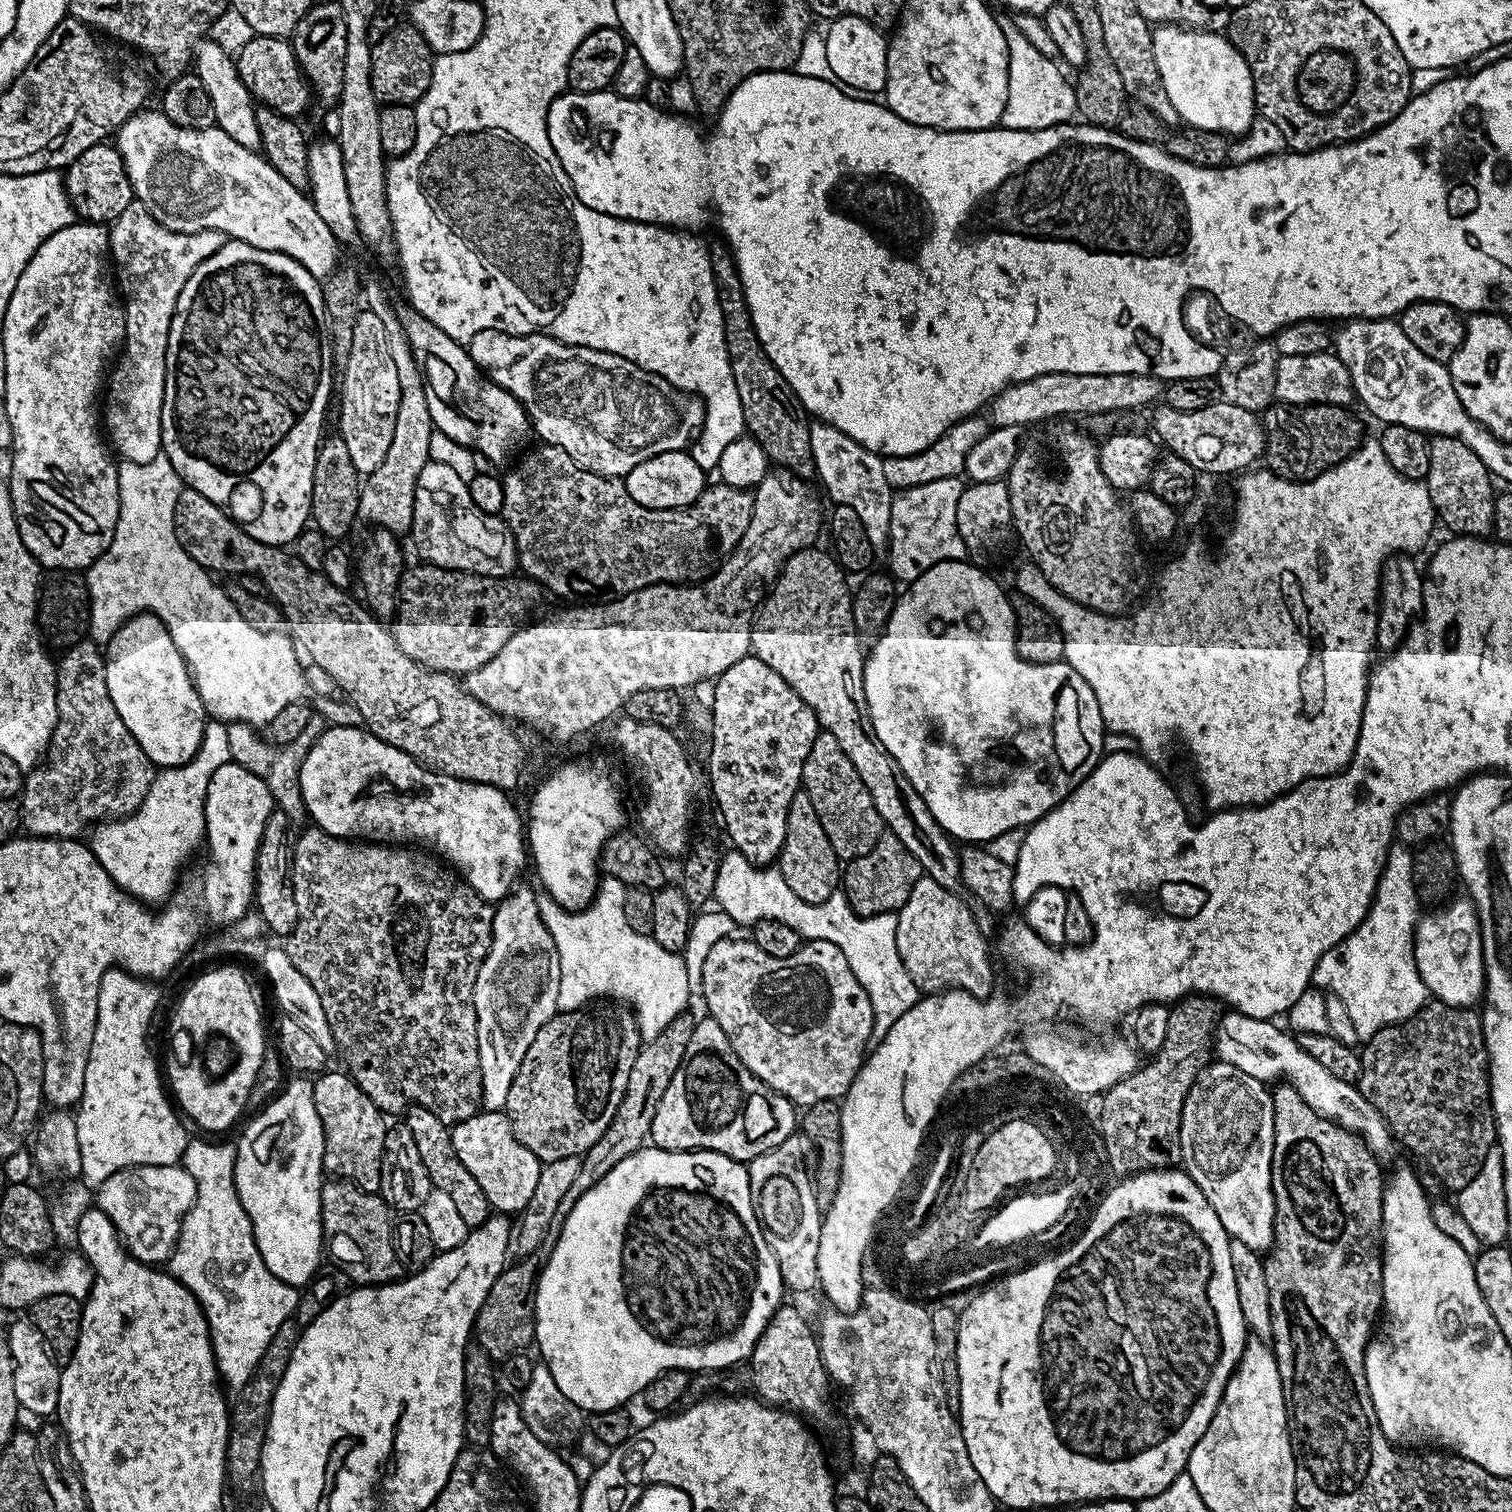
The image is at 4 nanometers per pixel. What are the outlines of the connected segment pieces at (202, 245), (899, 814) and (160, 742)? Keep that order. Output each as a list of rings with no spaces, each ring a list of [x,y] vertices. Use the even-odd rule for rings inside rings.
[[[136,206],[122,210],[110,225],[108,251],[122,293],[125,338],[112,381],[106,384],[106,396],[108,392],[108,424],[121,461],[145,464],[161,455],[168,331],[176,313],[178,294],[182,294],[190,274],[206,258],[222,250],[225,242],[223,232],[171,232],[152,219],[145,208]]]
[[[819,547],[803,548],[794,553],[780,569],[779,579],[771,585],[772,593],[764,600],[764,609],[752,622],[752,647],[751,655],[766,662],[774,674],[778,674],[814,710],[816,720],[821,729],[834,738],[838,738],[838,746],[846,750],[846,758],[854,762],[854,770],[858,770],[858,778],[866,782],[866,790],[870,790],[870,798],[874,798],[874,806],[878,806],[878,814],[882,818],[885,829],[893,832],[895,836],[904,836],[908,840],[908,851],[918,858],[918,862],[924,867],[925,873],[930,876],[936,872],[944,884],[948,884],[946,890],[956,892],[961,883],[960,878],[960,854],[953,837],[938,826],[938,822],[930,814],[926,802],[910,786],[910,778],[902,774],[898,762],[883,748],[874,734],[874,726],[870,722],[868,703],[866,702],[866,690],[864,689],[864,661],[865,649],[860,649],[861,637],[858,635],[852,621],[852,592],[846,579],[846,573],[836,562],[836,557],[831,551],[819,552]]]
[[[150,612],[130,616],[112,635],[103,653],[106,690],[110,690],[110,702],[114,702],[114,710],[118,710],[122,722],[126,722],[126,730],[134,734],[134,742],[138,742],[138,746],[146,750],[146,758],[150,758],[157,769],[178,768],[190,758],[194,758],[204,737],[204,703],[180,651],[174,646],[164,624]]]

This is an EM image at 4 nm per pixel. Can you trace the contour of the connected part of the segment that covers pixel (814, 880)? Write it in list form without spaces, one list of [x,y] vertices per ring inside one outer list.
[[[802,790],[794,794],[790,802],[790,810],[786,818],[786,838],[778,857],[778,867],[782,878],[786,878],[786,886],[802,898],[802,902],[821,904],[838,891],[842,880],[842,861],[834,854],[834,846],[830,846],[830,838],[826,838],[826,830],[822,830],[822,822],[818,822],[818,810],[814,810],[814,802]]]

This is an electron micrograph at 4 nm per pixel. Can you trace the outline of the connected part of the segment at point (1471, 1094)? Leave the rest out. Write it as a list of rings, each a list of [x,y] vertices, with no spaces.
[[[1429,1002],[1411,1018],[1403,1020],[1401,1024],[1391,1024],[1378,1030],[1378,1034],[1371,1036],[1360,1052],[1358,1087],[1362,1095],[1372,1103],[1374,1110],[1378,1110],[1378,1114],[1388,1125],[1389,1133],[1395,1139],[1397,1136],[1449,1188],[1449,1193],[1461,1192],[1471,1182],[1474,1174],[1482,1170],[1482,1162],[1486,1162],[1486,1154],[1490,1154],[1490,1150],[1497,1143],[1496,1115],[1492,1112],[1492,1095],[1488,1089],[1488,1051],[1484,1045],[1484,1027],[1480,1025],[1479,1015],[1472,1008],[1452,1008],[1449,1004]]]

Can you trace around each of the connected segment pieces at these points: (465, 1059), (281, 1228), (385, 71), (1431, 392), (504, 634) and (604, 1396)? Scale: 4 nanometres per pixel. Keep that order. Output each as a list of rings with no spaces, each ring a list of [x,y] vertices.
[[[308,826],[296,837],[292,859],[292,885],[294,898],[298,902],[298,922],[286,937],[290,962],[310,978],[310,986],[318,990],[322,998],[322,1010],[326,1010],[326,1022],[330,1022],[332,1043],[344,1059],[343,1067],[352,1081],[365,1092],[381,1113],[400,1112],[419,1106],[428,1108],[442,1118],[446,1125],[462,1122],[470,1114],[468,1104],[481,1099],[480,1054],[478,1052],[478,1022],[474,1006],[476,979],[482,962],[492,945],[493,905],[483,900],[447,863],[423,856],[423,851],[409,850],[404,846],[385,846],[380,842],[353,842],[343,836],[331,836],[315,826]]]
[[[292,1079],[245,1126],[236,1144],[234,1186],[252,1223],[266,1270],[282,1282],[304,1286],[322,1267],[320,1255],[326,1252],[320,1197],[320,1176],[325,1175],[324,1131],[312,1097],[313,1081]]]
[[[404,22],[399,26],[393,26],[381,40],[375,41],[372,46],[370,58],[370,86],[374,86],[374,94],[381,105],[406,104],[415,105],[417,100],[422,99],[432,81],[432,61],[434,53],[426,38],[418,34],[418,30],[411,23]]]
[[[1353,318],[1343,325],[1344,328],[1337,336],[1334,336],[1334,355],[1346,366],[1346,370],[1352,379],[1352,390],[1357,401],[1364,403],[1364,408],[1372,416],[1381,420],[1381,425],[1397,424],[1412,428],[1415,432],[1431,434],[1433,437],[1453,436],[1455,440],[1461,440],[1483,464],[1488,460],[1502,460],[1506,454],[1506,442],[1491,436],[1483,426],[1462,406],[1458,394],[1454,390],[1452,376],[1447,367],[1441,361],[1430,358],[1402,334],[1402,326],[1392,318],[1383,320],[1362,320]]]
[[[427,562],[419,566],[400,577],[394,635],[400,652],[430,672],[467,674],[486,666],[529,619],[542,593],[531,578],[479,576]]]
[[[645,1146],[639,1148],[634,1154],[630,1154],[630,1158],[622,1158],[622,1162],[618,1162],[618,1166],[614,1166],[614,1170],[610,1170],[610,1174],[606,1174],[606,1178],[602,1178],[593,1188],[586,1190],[586,1194],[582,1194],[582,1198],[578,1198],[574,1210],[570,1210],[570,1214],[564,1217],[564,1228],[560,1231],[558,1242],[550,1254],[550,1262],[544,1267],[544,1272],[540,1275],[540,1280],[536,1284],[536,1339],[534,1344],[535,1347],[540,1347],[540,1352],[544,1355],[541,1356],[543,1363],[547,1364],[550,1374],[554,1374],[554,1382],[558,1382],[558,1390],[562,1390],[562,1394],[566,1394],[566,1398],[570,1398],[570,1402],[574,1402],[574,1406],[584,1409],[585,1413],[588,1414],[605,1412],[611,1408],[627,1405],[629,1403],[627,1400],[632,1400],[635,1396],[637,1399],[643,1393],[644,1387],[650,1382],[654,1382],[654,1378],[658,1378],[658,1374],[662,1374],[666,1370],[680,1368],[684,1372],[695,1374],[695,1372],[712,1372],[715,1368],[728,1368],[731,1364],[742,1363],[743,1360],[745,1363],[751,1357],[762,1330],[766,1330],[770,1318],[779,1310],[785,1296],[786,1289],[782,1282],[782,1274],[778,1270],[778,1258],[774,1258],[774,1254],[768,1248],[768,1242],[761,1229],[760,1219],[758,1219],[754,1210],[747,1167],[741,1161],[731,1160],[728,1156],[723,1156],[717,1152],[702,1152],[699,1150],[667,1152],[665,1148]]]

